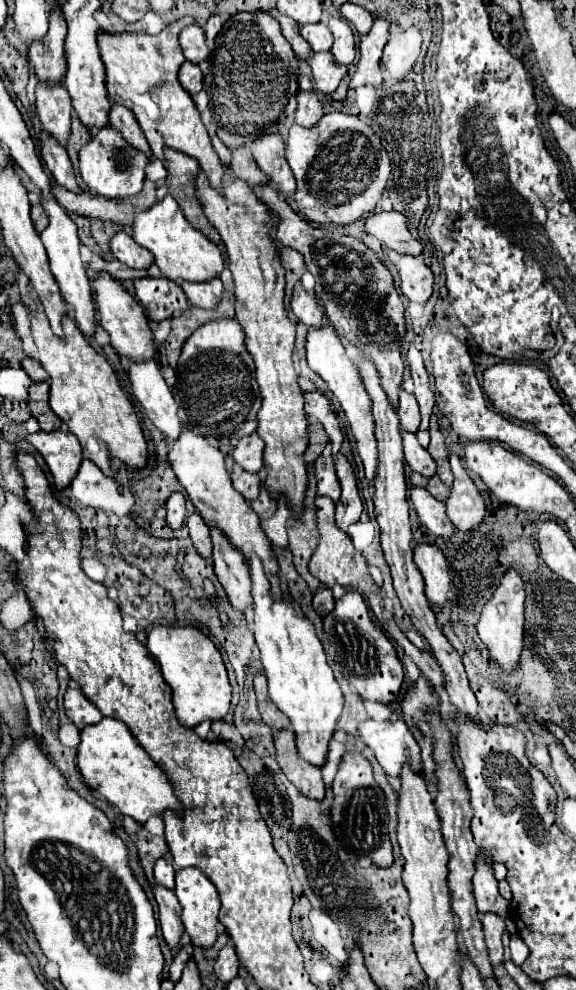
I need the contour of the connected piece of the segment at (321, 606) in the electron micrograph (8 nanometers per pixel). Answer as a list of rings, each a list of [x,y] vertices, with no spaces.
[[[321,587],[315,595],[313,595],[313,609],[325,617],[327,613],[331,613],[335,607],[335,599],[333,599],[333,593],[329,587]]]

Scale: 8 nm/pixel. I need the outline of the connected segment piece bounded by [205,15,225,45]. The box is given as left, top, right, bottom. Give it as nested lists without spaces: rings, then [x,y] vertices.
[[[211,15],[211,17],[207,19],[207,31],[205,31],[205,37],[207,37],[209,45],[213,45],[213,41],[215,41],[217,33],[221,31],[223,23],[225,23],[225,21],[223,21],[219,15]]]

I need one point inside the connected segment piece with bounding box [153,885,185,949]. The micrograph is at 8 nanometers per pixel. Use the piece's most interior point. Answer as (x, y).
(169, 909)

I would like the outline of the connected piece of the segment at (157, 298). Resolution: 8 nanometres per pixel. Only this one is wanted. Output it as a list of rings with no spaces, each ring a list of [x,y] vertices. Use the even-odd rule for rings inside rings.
[[[143,277],[135,279],[135,293],[145,313],[153,321],[171,319],[189,307],[185,291],[171,279],[165,277]]]

